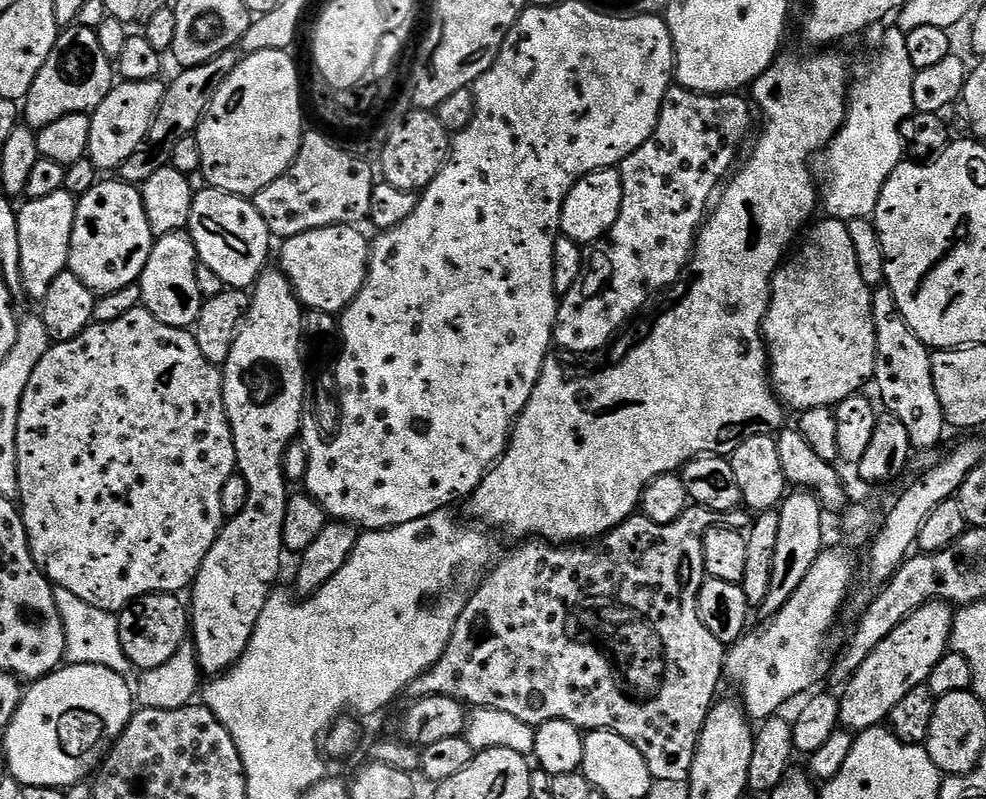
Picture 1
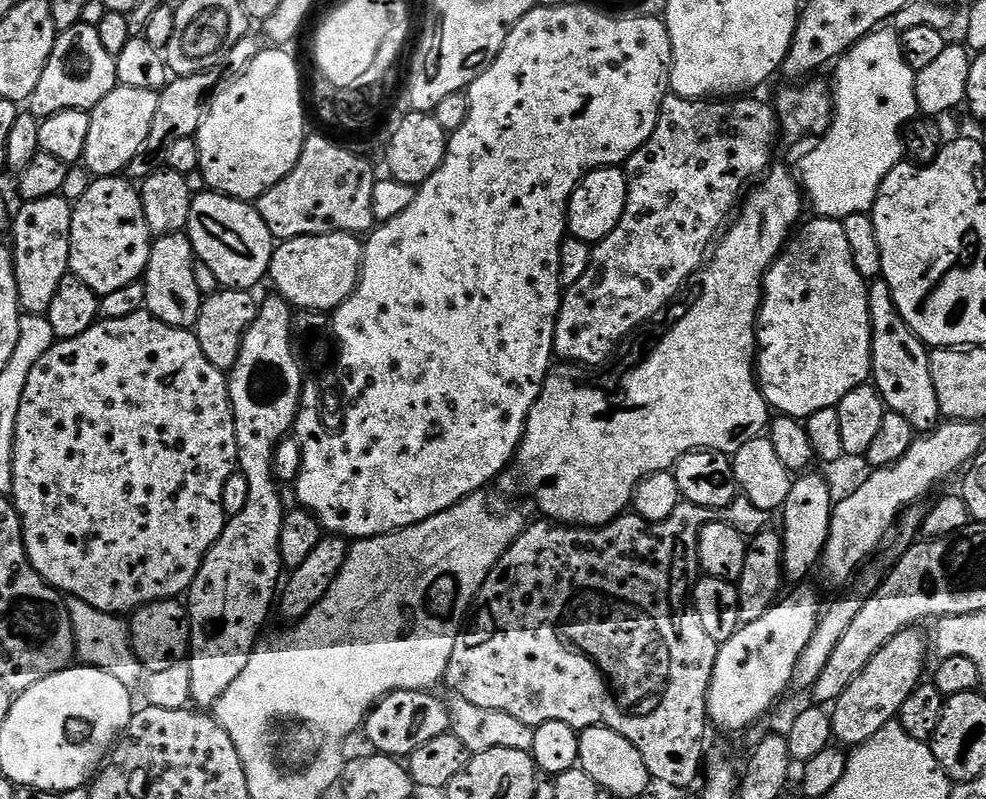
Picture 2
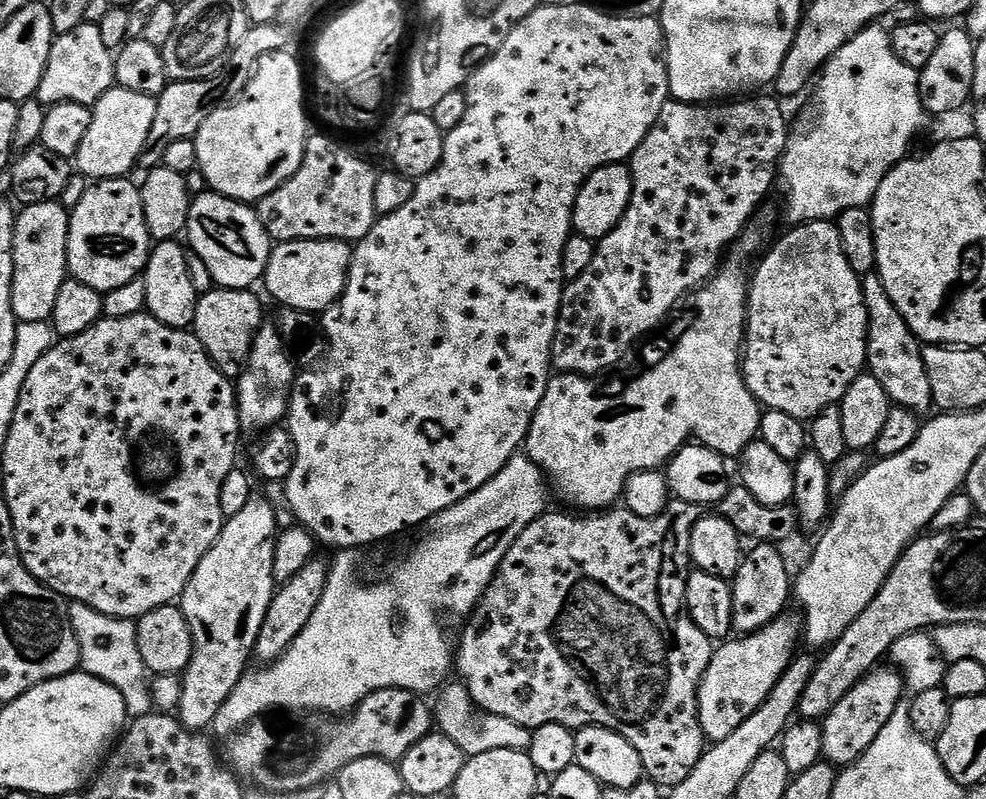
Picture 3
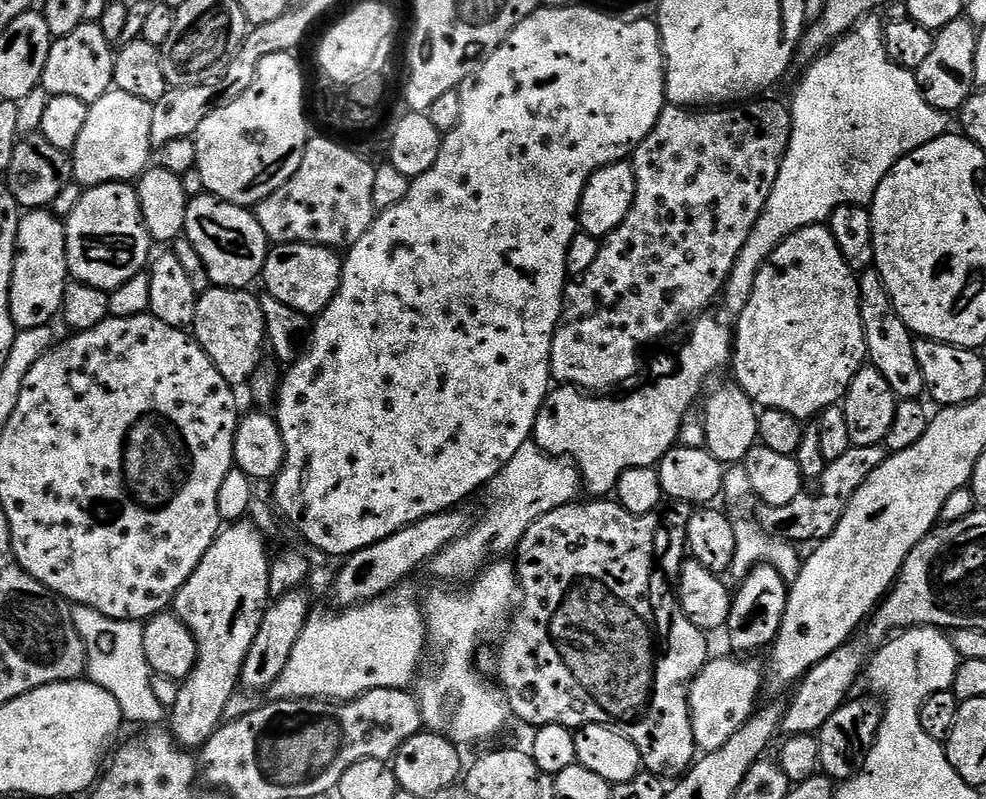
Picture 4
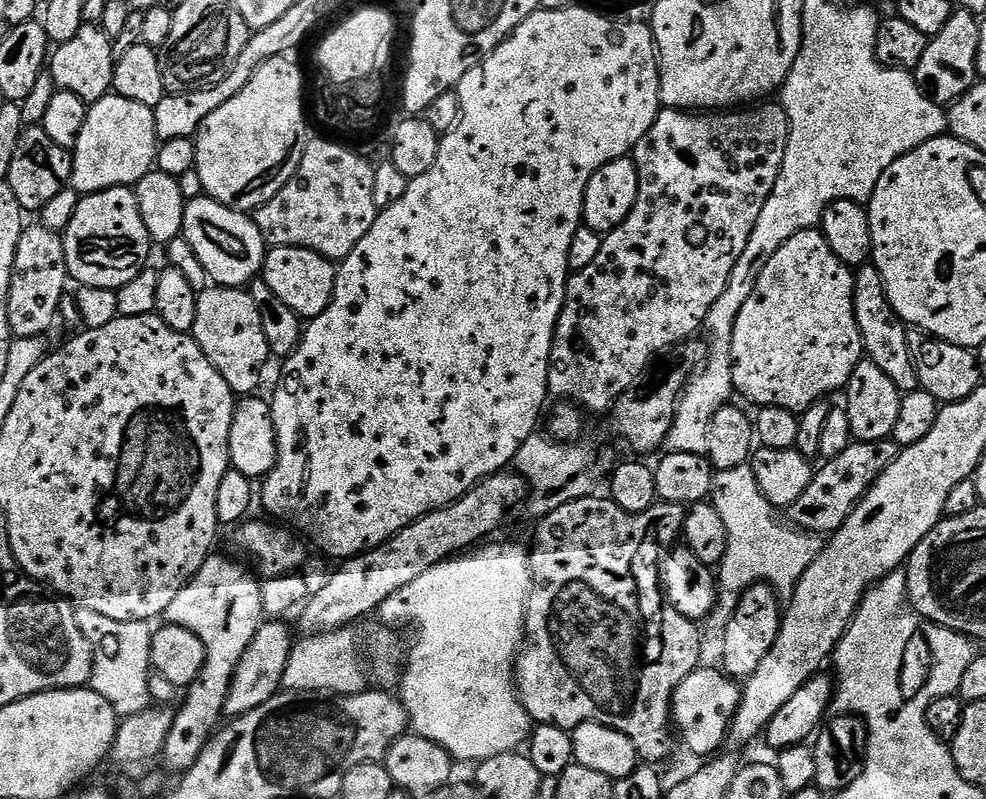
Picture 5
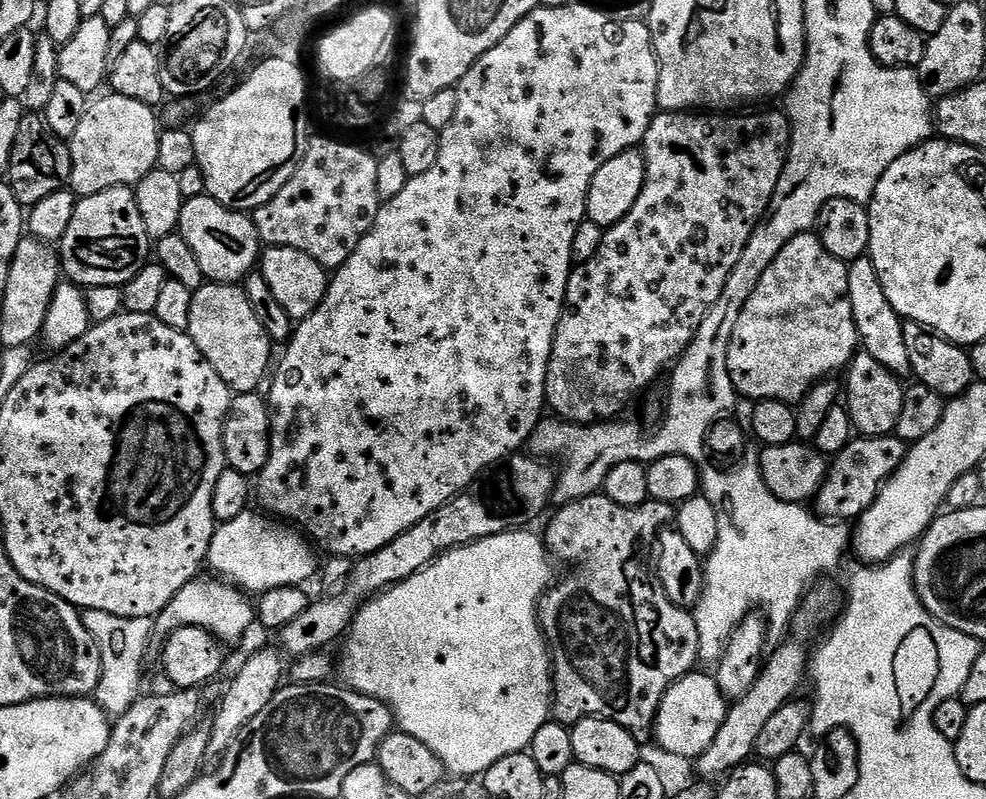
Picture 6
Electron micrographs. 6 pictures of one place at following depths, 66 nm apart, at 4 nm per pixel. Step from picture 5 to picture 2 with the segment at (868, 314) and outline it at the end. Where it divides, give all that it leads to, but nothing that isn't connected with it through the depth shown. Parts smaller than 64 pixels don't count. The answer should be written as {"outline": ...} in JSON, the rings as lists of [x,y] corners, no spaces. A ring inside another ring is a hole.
{"outline":[[[881,278],[871,281],[868,290],[870,322],[872,323],[872,374],[871,383],[880,392],[885,409],[902,414],[917,434],[927,434],[941,423],[938,394],[934,390],[934,378],[930,378],[930,349],[910,330],[910,326],[898,314],[890,286]]]}

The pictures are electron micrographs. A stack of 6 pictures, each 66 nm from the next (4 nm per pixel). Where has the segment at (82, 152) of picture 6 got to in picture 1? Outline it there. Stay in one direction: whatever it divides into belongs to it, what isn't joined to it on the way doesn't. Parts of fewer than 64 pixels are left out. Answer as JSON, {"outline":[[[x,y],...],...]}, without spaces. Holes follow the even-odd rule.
{"outline":[[[159,79],[117,83],[106,99],[96,107],[96,111],[91,113],[87,159],[94,162],[97,170],[119,170],[122,162],[126,162],[126,158],[130,158],[130,154],[142,146],[164,97],[165,85],[160,83]]]}

